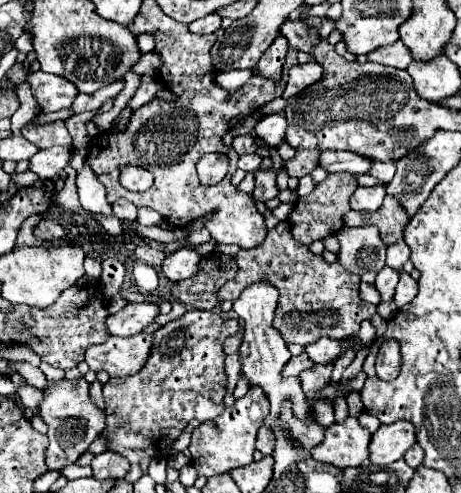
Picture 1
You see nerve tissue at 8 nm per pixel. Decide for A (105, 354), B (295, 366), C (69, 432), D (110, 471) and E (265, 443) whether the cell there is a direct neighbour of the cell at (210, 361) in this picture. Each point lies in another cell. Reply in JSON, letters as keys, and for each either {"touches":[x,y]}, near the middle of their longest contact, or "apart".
{"A":{"touches":[144,363]},"B":"apart","C":{"touches":[105,421]},"D":{"touches":[122,456]},"E":"apart"}

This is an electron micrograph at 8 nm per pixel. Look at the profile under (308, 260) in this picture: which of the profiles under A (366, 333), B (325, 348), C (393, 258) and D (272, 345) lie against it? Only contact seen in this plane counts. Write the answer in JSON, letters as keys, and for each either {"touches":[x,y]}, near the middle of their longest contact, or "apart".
{"A":{"touches":[360,323]},"B":{"touches":[321,338]},"C":"apart","D":{"touches":[275,308]}}

